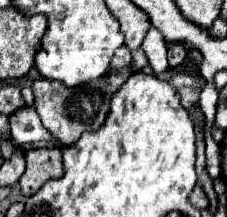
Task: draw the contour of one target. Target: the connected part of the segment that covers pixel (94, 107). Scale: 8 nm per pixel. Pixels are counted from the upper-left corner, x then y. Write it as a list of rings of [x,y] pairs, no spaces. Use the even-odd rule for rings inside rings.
[[[122,67],[122,69],[110,69],[106,75],[102,75],[96,81],[76,85],[76,87],[66,87],[60,81],[48,81],[48,79],[36,79],[32,83],[34,91],[34,109],[42,119],[42,125],[58,139],[62,145],[72,145],[84,131],[96,131],[108,115],[108,103],[110,97],[118,91],[122,83],[134,73],[132,67]]]

